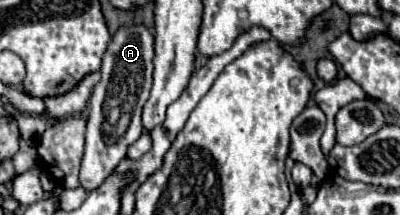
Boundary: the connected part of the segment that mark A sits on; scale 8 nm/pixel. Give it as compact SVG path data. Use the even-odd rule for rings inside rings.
M143 24L121 28L109 42L101 66L101 82L95 86L89 100L87 118L87 142L81 160L81 186L91 192L97 188L115 166L125 158L127 146L139 140L143 134L141 110L149 98L153 74L153 36Z

